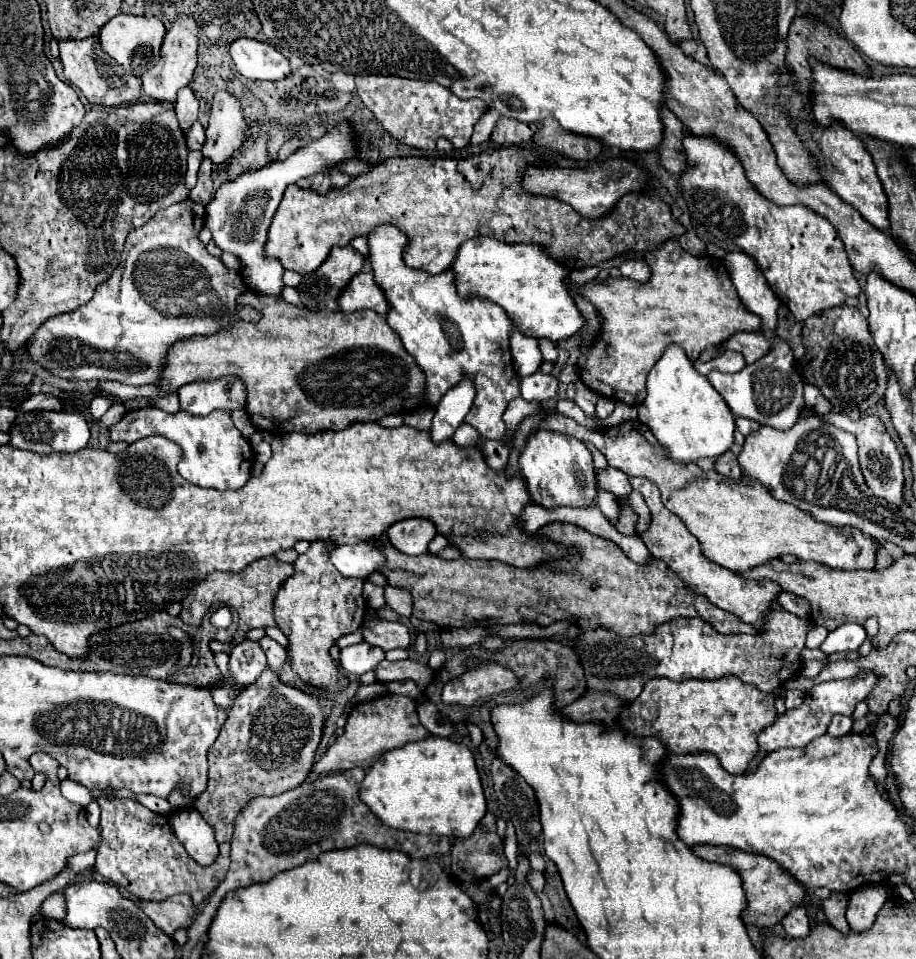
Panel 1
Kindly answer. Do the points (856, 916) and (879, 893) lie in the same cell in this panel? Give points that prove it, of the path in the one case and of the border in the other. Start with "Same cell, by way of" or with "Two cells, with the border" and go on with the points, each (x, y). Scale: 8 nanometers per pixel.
Same cell, by way of (864, 922)

